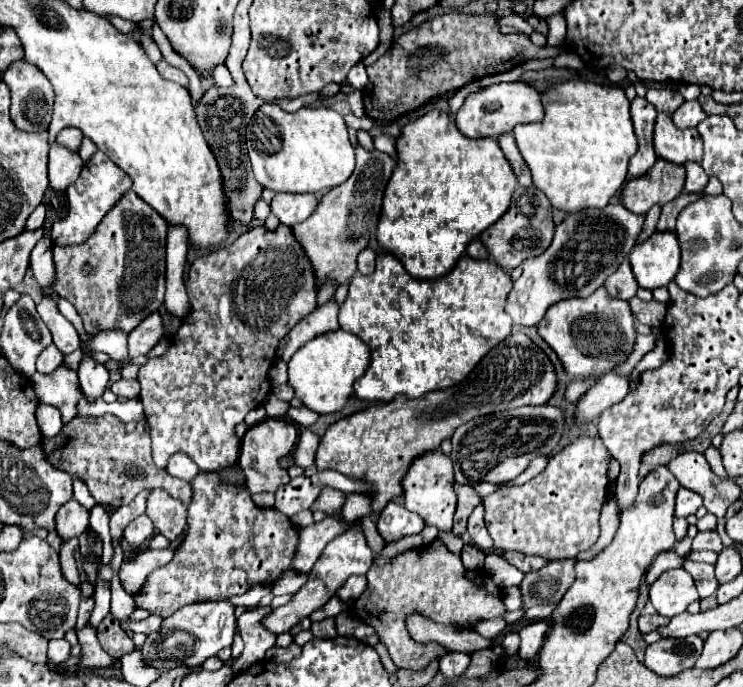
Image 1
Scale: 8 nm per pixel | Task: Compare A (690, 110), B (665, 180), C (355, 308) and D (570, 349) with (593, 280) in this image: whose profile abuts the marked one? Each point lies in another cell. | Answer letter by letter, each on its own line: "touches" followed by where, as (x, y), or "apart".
A: apart
B: touches (629, 209)
C: touches (505, 304)
D: touches (566, 299)

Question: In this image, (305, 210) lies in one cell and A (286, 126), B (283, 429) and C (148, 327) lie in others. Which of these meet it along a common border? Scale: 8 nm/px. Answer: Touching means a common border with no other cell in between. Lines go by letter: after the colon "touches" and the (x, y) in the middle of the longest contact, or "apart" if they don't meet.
A: touches (297, 192)
B: apart
C: apart

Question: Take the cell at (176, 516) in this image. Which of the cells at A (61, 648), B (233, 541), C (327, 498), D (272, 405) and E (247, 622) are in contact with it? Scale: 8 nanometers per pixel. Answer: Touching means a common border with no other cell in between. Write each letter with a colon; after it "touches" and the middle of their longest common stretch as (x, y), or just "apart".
A: apart
B: touches (186, 523)
C: apart
D: apart
E: apart

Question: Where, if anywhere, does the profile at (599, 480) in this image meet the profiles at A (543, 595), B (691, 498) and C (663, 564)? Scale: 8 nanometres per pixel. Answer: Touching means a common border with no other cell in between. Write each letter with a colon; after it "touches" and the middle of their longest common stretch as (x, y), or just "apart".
A: touches (563, 558)
B: apart
C: apart

